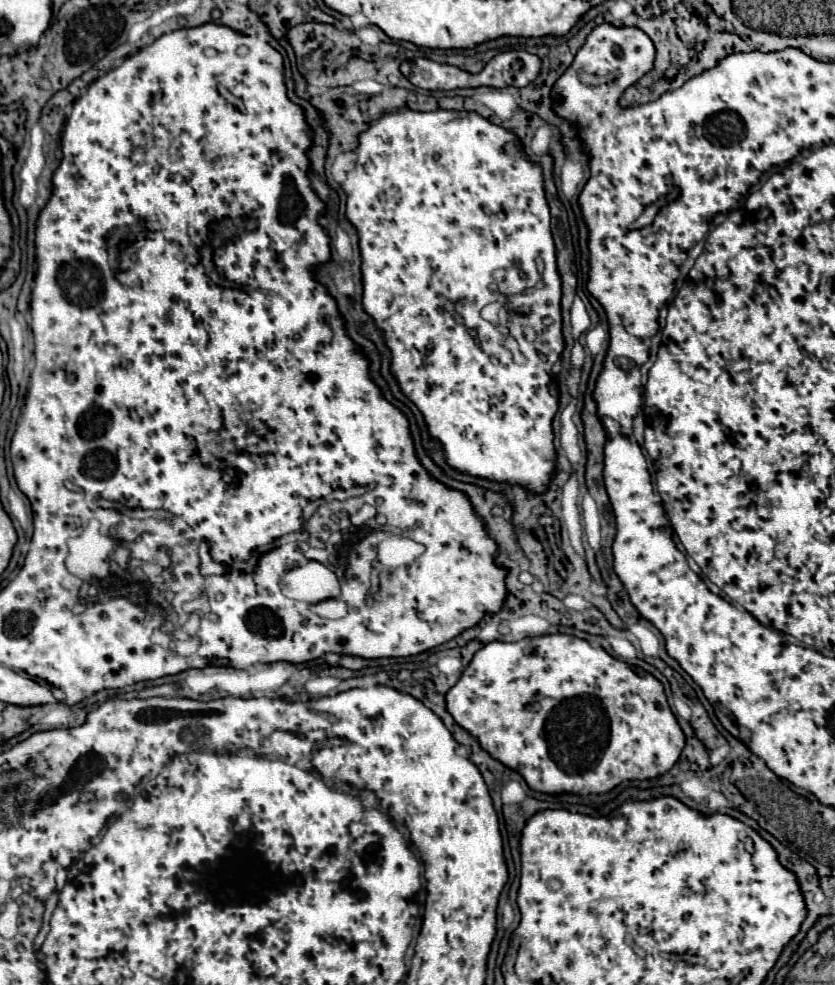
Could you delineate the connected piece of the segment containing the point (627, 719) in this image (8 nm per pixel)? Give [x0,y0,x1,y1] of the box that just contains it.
[446,634,684,794]

